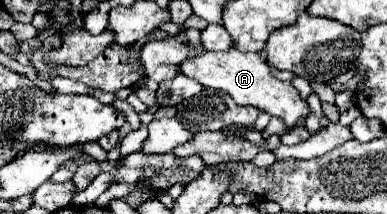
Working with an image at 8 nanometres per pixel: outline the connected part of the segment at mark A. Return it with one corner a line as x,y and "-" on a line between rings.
235,48
227,52
211,52
205,50
193,58
187,58
179,64
179,72
197,80
203,86
225,90
239,106
255,106
259,110
269,112
271,116
279,116
287,126
293,126
299,116
309,114
307,102
301,100
299,92
293,88
291,82
281,82
271,74
267,60
259,52
239,52

